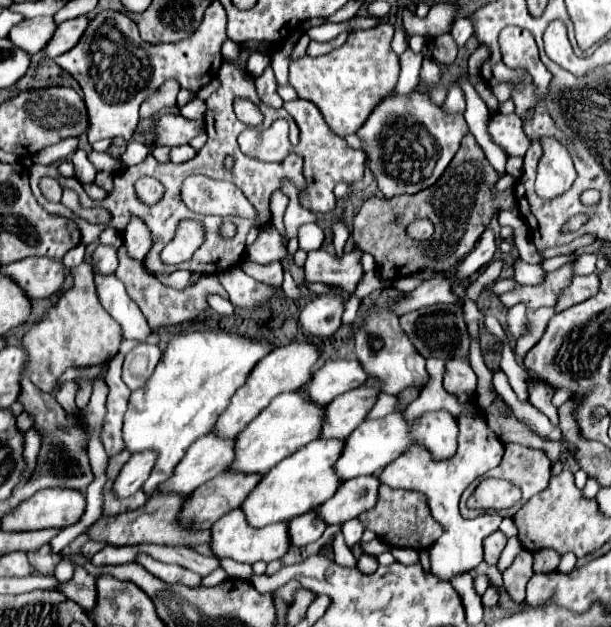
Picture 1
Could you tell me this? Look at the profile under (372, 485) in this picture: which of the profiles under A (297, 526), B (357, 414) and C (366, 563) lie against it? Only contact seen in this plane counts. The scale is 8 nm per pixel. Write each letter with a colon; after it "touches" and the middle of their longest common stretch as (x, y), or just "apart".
A: touches (321, 517)
B: apart
C: apart

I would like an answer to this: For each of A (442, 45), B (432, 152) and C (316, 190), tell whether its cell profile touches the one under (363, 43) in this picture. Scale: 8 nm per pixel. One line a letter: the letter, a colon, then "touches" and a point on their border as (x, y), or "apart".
A: apart
B: touches (370, 109)
C: touches (322, 115)

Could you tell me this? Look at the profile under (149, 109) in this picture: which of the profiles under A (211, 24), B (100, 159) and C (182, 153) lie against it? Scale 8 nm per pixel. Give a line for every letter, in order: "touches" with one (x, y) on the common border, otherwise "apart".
A: touches (154, 92)
B: apart
C: apart

